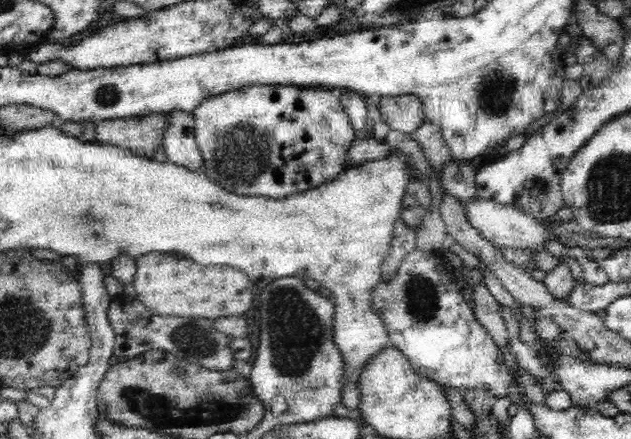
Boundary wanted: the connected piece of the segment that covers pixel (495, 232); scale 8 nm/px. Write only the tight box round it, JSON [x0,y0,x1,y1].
[464,198,558,248]

